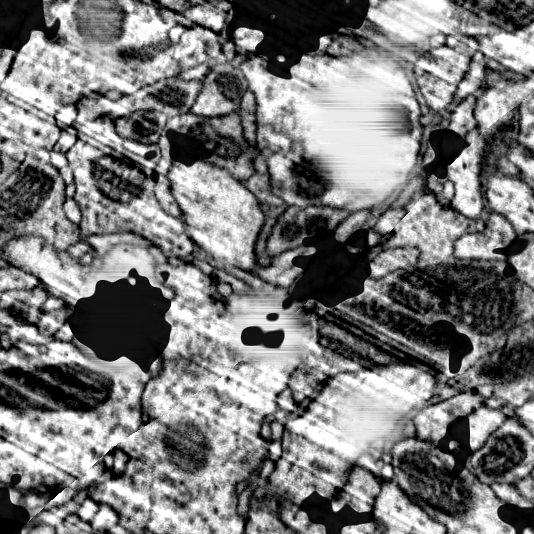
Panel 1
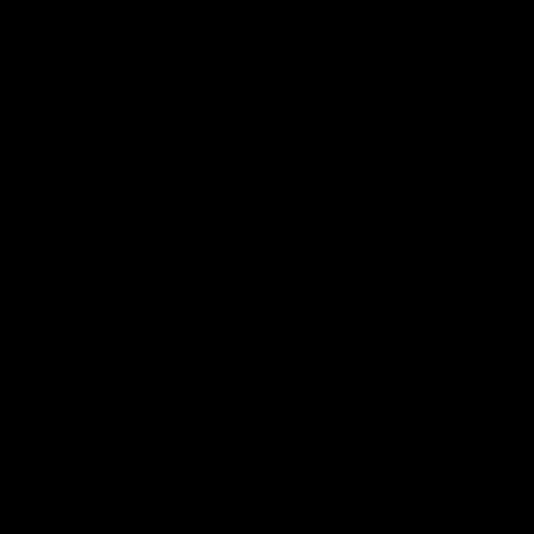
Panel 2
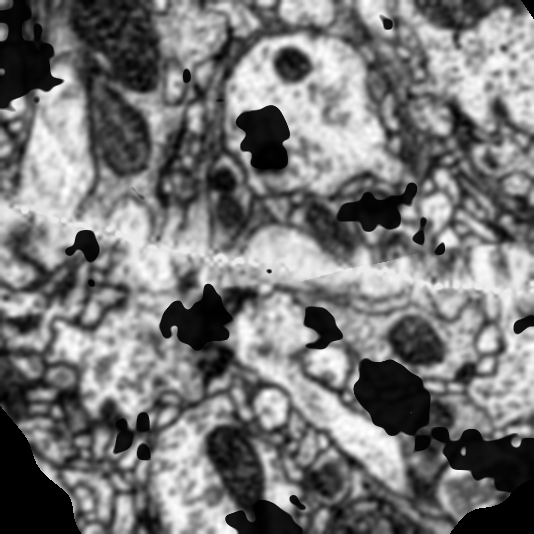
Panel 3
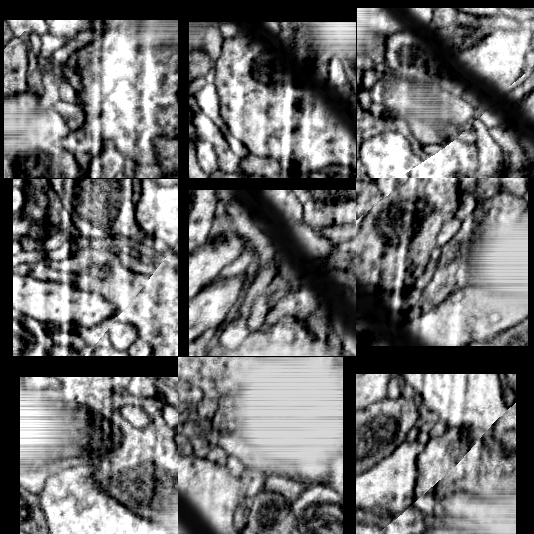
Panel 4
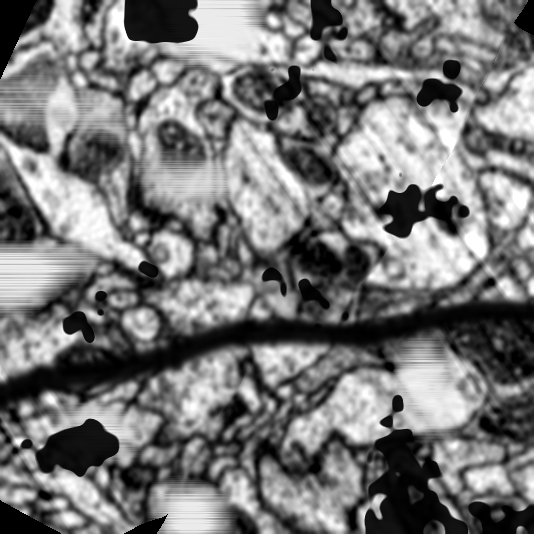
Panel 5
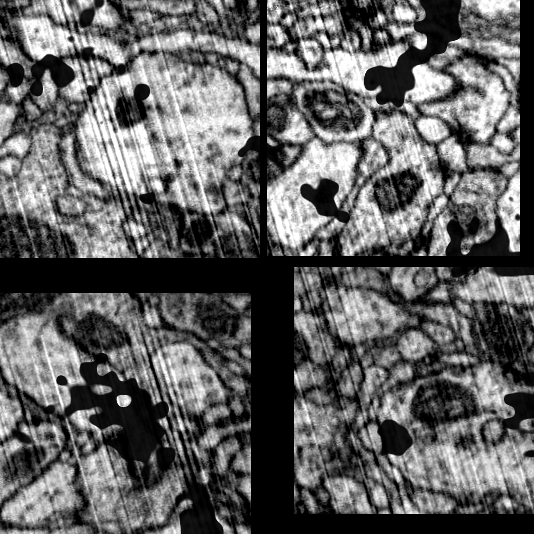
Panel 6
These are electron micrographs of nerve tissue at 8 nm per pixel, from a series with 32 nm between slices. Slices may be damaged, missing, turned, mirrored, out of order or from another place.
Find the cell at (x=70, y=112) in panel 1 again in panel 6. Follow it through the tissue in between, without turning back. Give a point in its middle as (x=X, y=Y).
(x=452, y=154)

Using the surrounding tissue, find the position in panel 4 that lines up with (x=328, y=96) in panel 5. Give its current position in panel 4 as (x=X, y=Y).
(x=268, y=492)

